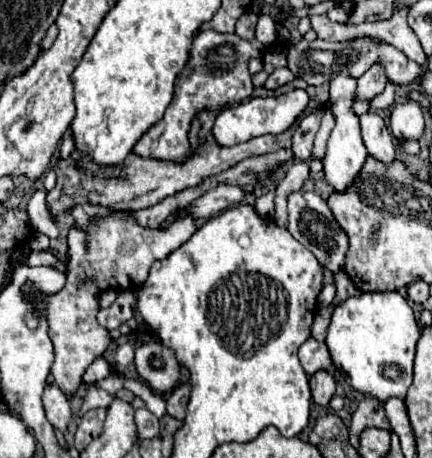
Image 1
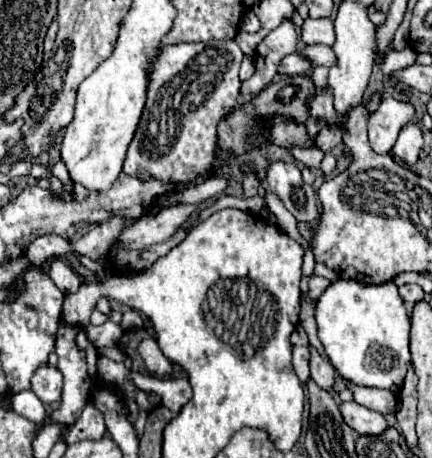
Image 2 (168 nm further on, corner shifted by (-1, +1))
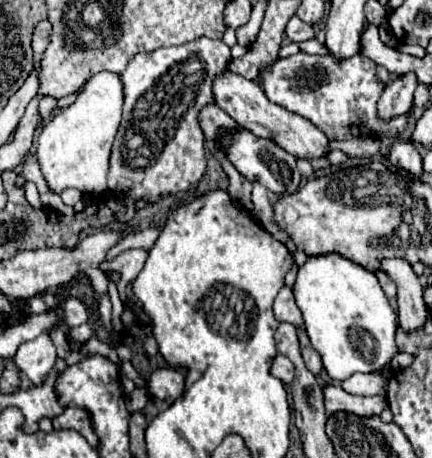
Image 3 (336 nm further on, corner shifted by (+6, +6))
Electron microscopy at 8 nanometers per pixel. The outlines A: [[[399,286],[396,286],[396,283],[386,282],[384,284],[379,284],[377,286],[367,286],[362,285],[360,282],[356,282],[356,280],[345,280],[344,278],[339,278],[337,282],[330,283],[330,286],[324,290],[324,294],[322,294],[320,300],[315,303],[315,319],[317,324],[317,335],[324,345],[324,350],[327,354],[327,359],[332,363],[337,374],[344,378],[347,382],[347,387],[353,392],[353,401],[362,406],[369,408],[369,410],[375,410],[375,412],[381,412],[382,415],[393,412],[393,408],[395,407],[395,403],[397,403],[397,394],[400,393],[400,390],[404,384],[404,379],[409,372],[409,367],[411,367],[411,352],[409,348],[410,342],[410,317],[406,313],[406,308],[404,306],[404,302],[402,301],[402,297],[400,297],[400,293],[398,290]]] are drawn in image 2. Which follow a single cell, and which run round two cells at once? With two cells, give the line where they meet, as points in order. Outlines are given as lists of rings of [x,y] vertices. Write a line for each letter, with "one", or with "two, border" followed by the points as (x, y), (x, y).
A: two, border (347, 381), (360, 386), (384, 388), (396, 395)

